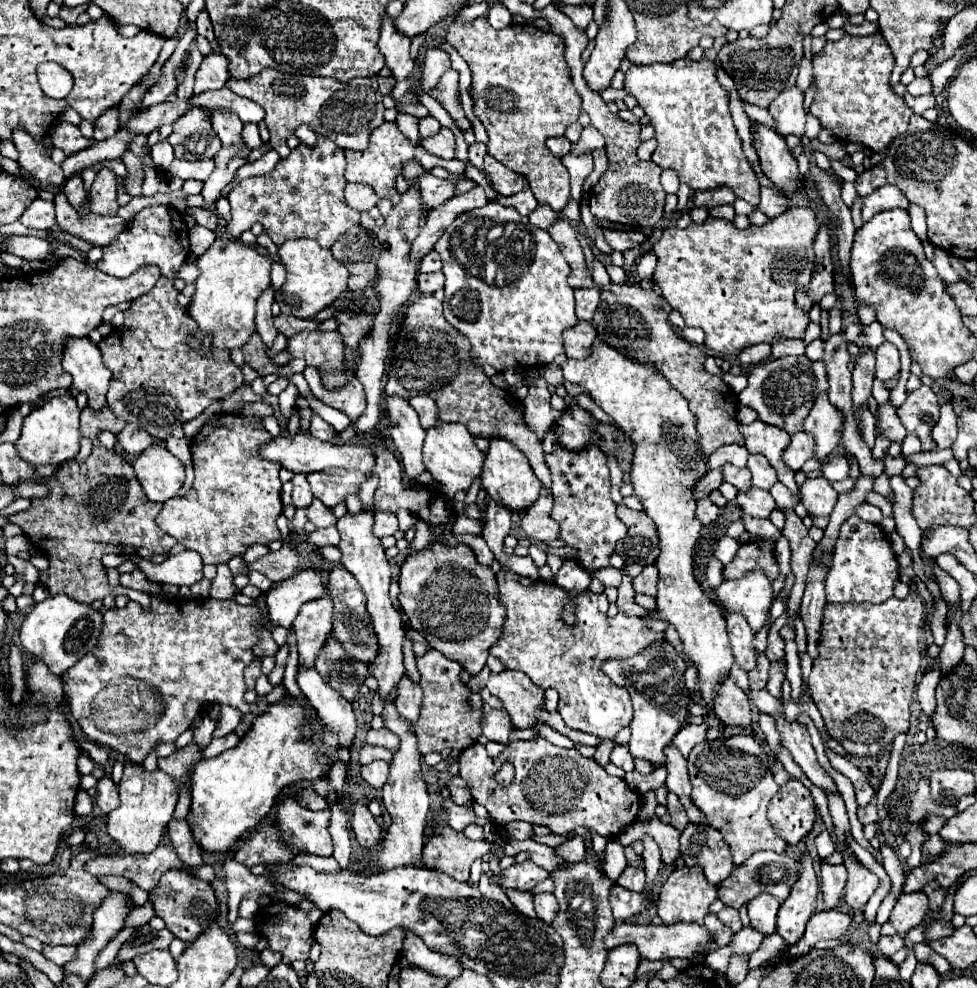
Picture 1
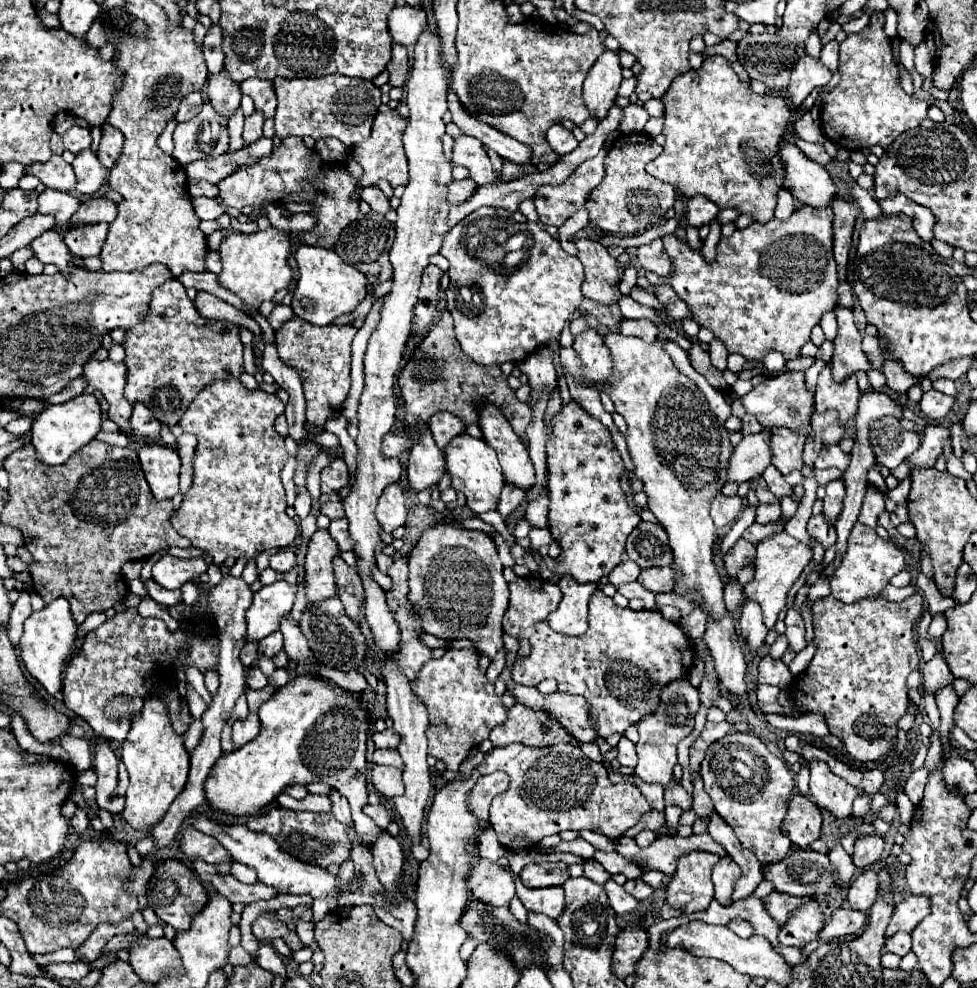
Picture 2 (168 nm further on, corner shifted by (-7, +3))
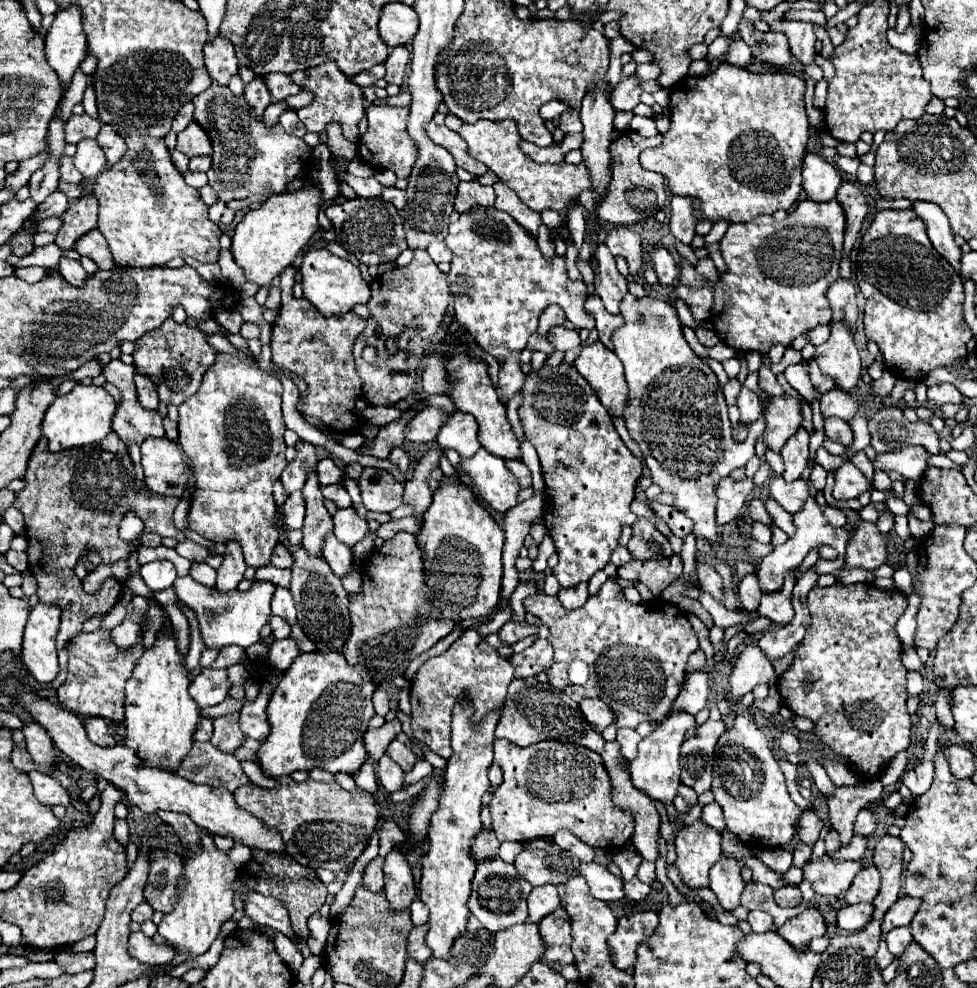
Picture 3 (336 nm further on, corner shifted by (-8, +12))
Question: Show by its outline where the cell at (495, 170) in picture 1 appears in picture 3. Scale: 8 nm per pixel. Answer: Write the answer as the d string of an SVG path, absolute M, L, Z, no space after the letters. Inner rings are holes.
M434 122L426 124L426 132L432 140L436 140L436 144L444 146L454 156L454 160L460 168L468 170L474 178L484 176L484 172L486 172L484 164L480 164L480 162L472 160L472 156L468 156L468 146L464 144L464 138L458 132L452 132L446 126L436 126Z

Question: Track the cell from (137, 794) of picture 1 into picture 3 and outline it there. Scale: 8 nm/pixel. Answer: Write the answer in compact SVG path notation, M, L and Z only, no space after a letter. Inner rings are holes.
M158 638L154 648L144 650L132 678L126 682L126 736L124 746L132 748L140 758L140 766L176 772L180 760L192 748L192 734L198 724L200 708L188 696L188 670L184 658L176 652L176 638Z

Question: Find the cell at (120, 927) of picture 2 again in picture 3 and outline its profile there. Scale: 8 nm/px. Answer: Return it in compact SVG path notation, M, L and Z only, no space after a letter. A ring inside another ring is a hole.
M140 902L140 904L136 906L136 910L132 912L132 920L141 924L144 920L150 920L152 914L154 914L154 910L150 908L150 904L148 904L148 902Z

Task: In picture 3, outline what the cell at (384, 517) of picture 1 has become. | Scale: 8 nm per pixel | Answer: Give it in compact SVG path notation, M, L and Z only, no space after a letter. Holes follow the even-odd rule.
M364 468L358 486L362 490L362 502L372 512L392 512L402 504L404 484L396 482L386 470Z

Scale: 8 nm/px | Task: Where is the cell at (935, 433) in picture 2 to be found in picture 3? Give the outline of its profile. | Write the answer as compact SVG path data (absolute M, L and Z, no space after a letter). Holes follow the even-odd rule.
M902 448L898 452L888 452L888 454L878 454L874 460L876 470L894 470L898 474L904 474L904 480L920 480L926 466L928 466L930 452L926 448Z

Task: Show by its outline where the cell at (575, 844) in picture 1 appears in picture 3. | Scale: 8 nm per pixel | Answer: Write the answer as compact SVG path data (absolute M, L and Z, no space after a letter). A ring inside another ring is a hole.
M642 860L642 864L638 866L638 874L636 874L636 878L638 880L642 880L642 882L646 882L646 884L650 884L652 880L654 880L654 862L648 862L648 860Z

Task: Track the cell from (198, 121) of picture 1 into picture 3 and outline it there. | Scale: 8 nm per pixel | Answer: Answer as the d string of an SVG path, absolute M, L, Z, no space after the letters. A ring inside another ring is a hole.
M192 120L180 134L178 134L178 144L176 150L186 154L188 158L202 156L202 154L212 154L212 140L208 140L208 134L204 128Z

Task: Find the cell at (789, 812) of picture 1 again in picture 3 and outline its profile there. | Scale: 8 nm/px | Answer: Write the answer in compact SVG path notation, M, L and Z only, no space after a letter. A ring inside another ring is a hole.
M814 808L804 810L802 816L800 816L800 820L796 820L796 834L808 846L814 846L814 842L818 840L822 828L824 828L824 822L816 816Z

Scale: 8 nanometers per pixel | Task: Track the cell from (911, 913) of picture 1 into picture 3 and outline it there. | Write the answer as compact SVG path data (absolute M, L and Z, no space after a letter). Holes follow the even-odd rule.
M902 896L898 898L892 908L884 914L884 920L882 920L882 932L888 934L892 928L896 926L908 926L914 918L914 914L918 912L920 908L920 900L912 898L912 896Z

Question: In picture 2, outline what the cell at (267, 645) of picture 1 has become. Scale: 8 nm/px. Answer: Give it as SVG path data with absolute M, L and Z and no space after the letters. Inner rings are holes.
M245 643L243 645L243 649L241 649L241 663L245 665L245 667L251 667L253 663L255 663L255 659L257 659L257 649L259 649L259 643Z

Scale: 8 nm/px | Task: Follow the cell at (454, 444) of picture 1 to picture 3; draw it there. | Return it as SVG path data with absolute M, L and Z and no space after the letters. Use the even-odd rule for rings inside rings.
M480 448L472 458L460 462L460 470L470 488L494 510L506 512L518 504L518 480L508 472L502 458Z

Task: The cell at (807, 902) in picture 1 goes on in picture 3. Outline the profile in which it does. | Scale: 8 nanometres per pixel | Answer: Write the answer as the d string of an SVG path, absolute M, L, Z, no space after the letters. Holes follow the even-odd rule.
M806 908L796 918L790 918L782 928L776 930L784 940L788 940L796 950L806 950L812 938L826 934L826 920L818 908Z

